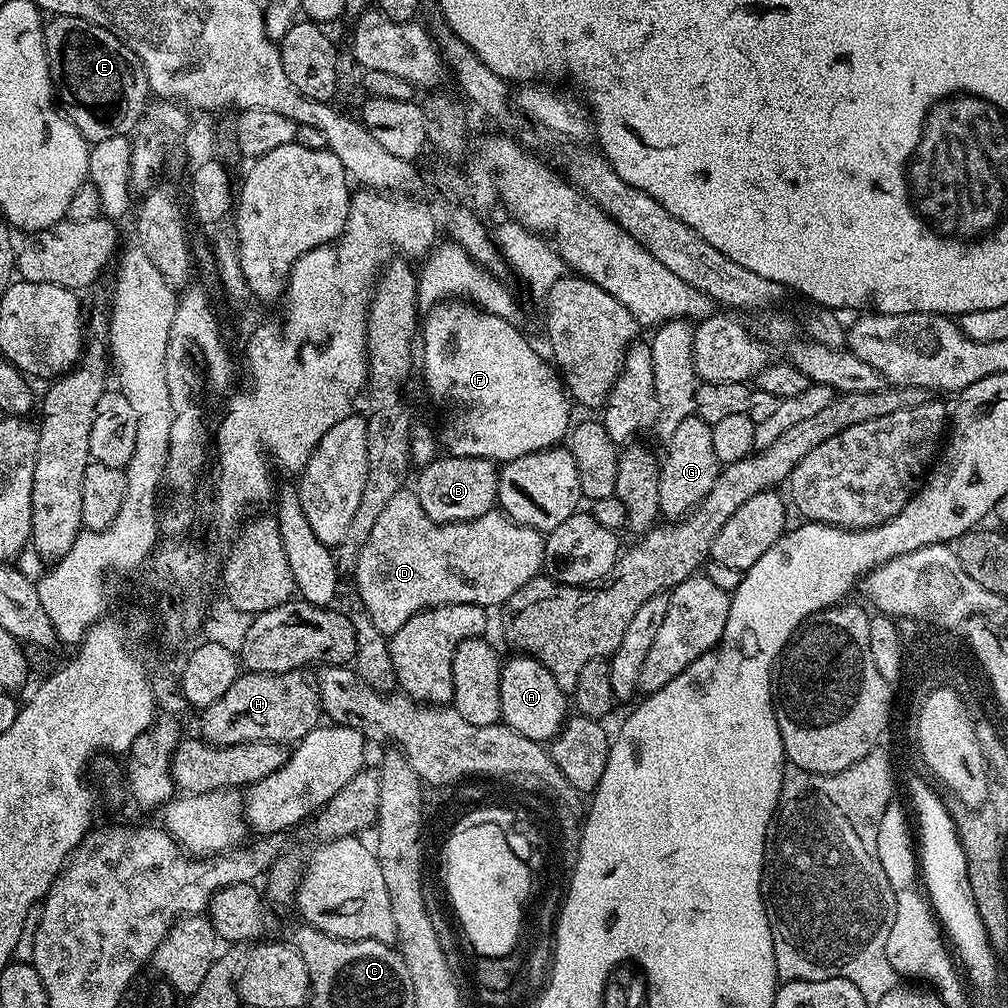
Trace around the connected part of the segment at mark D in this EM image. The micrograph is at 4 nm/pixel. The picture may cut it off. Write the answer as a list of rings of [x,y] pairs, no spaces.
[[[401,490],[386,502],[386,510],[378,514],[366,546],[358,554],[356,592],[362,608],[372,619],[373,626],[383,634],[396,632],[417,612],[441,608],[444,604],[478,604],[503,606],[526,582],[530,582],[544,566],[545,537],[535,528],[516,524],[499,510],[482,514],[482,518],[465,524],[435,524],[422,510],[415,491]]]

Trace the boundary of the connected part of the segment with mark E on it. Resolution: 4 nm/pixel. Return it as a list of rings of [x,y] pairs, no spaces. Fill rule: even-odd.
[[[52,16],[44,30],[44,49],[48,55],[48,71],[52,73],[55,95],[66,109],[68,119],[76,125],[89,145],[102,142],[102,138],[131,137],[135,133],[150,103],[150,89],[142,62],[134,50],[130,50],[130,46],[122,43],[108,28],[89,20],[77,16]]]

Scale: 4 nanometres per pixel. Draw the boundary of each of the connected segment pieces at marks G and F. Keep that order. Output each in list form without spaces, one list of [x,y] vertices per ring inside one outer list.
[[[694,414],[678,425],[678,430],[674,430],[674,434],[667,440],[666,448],[668,457],[663,457],[660,466],[658,502],[660,516],[665,521],[675,522],[684,519],[703,504],[706,494],[710,494],[710,489],[720,476],[722,465],[718,454],[714,454],[712,425]]]
[[[443,302],[431,308],[429,316],[422,322],[422,348],[424,344],[424,384],[432,391],[432,400],[440,407],[440,428],[438,436],[449,453],[453,456],[486,456],[493,462],[507,462],[516,460],[519,456],[526,456],[541,448],[555,448],[567,437],[570,431],[568,420],[568,404],[570,397],[567,391],[562,390],[562,380],[554,374],[551,367],[544,368],[544,360],[528,345],[528,340],[520,336],[514,328],[513,321],[497,319],[490,312],[485,312],[472,302]]]

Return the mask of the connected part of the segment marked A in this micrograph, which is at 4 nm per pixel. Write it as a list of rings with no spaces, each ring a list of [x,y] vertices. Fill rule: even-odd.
[[[512,654],[512,657],[503,661],[500,669],[500,697],[502,698],[502,710],[500,718],[518,734],[522,734],[531,740],[551,742],[560,729],[570,712],[570,704],[566,699],[565,689],[558,686],[554,674],[542,666],[533,656]]]

